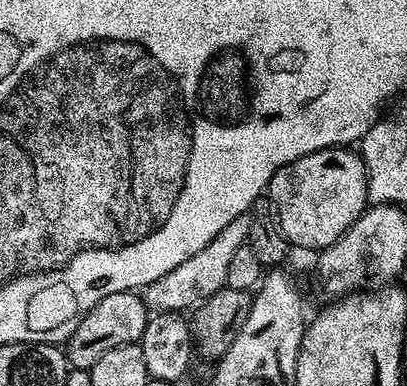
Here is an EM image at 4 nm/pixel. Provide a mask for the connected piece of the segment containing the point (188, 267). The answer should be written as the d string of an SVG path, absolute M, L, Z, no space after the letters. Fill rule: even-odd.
M247 215L233 219L233 223L229 223L229 227L225 227L225 231L221 231L221 235L213 239L213 243L201 247L197 255L185 259L185 263L169 271L169 275L161 275L161 279L146 285L141 296L147 302L148 310L161 313L179 313L186 311L185 309L191 311L208 301L218 289L224 288L229 275L229 263L233 260L237 247L247 244L251 223L252 218Z

